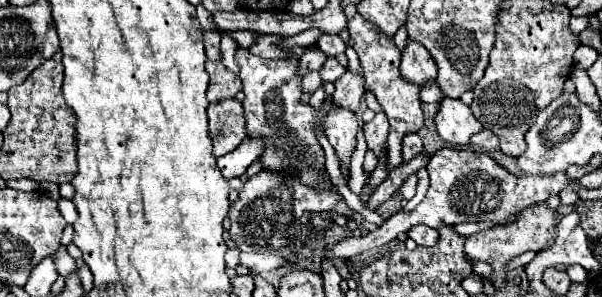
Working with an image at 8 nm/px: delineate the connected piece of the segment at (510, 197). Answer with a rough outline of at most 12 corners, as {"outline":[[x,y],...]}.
{"outline":[[439,149],[411,213],[323,247],[351,259],[415,225],[493,221],[547,201],[565,173],[515,177],[489,155]]}

